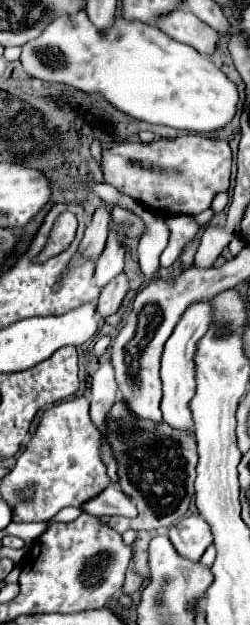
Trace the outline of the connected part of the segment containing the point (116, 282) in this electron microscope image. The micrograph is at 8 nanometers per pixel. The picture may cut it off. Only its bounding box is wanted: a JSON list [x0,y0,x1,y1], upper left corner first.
[95,274,129,318]

